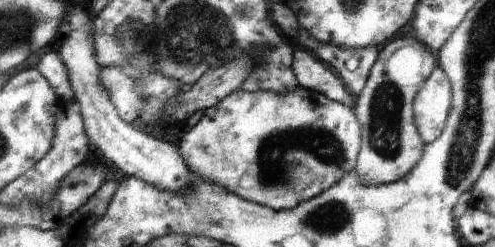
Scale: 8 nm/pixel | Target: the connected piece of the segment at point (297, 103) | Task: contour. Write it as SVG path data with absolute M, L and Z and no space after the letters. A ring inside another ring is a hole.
M300 86L292 93L242 91L227 95L218 105L204 110L201 119L186 132L178 148L192 173L219 184L242 199L262 203L276 211L294 209L323 191L330 190L352 172L360 147L360 124L352 109L320 92ZM294 173L300 177L294 179Z

